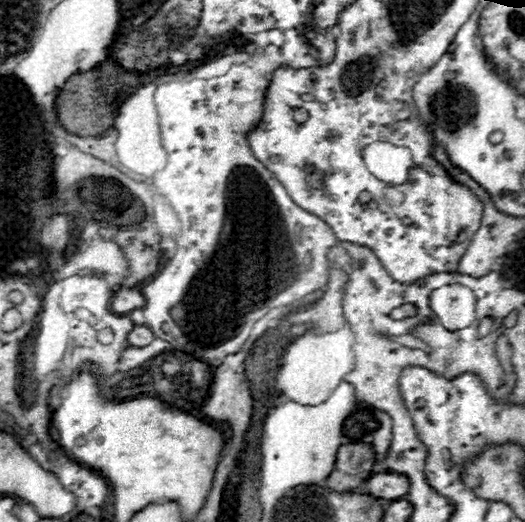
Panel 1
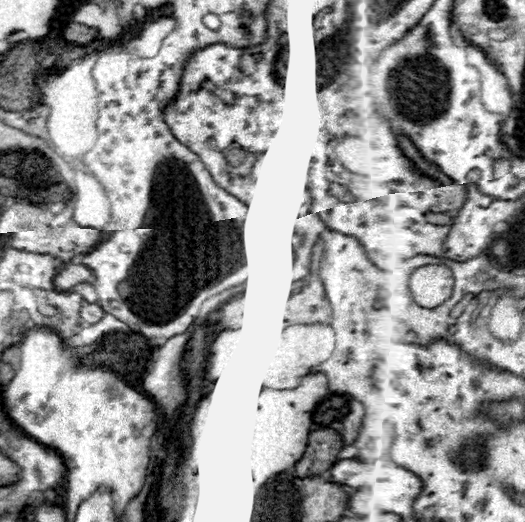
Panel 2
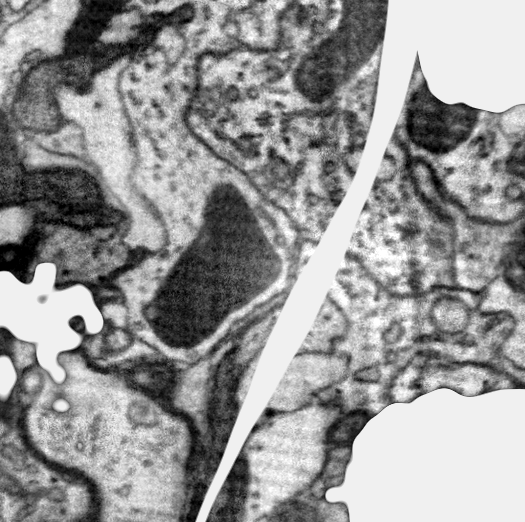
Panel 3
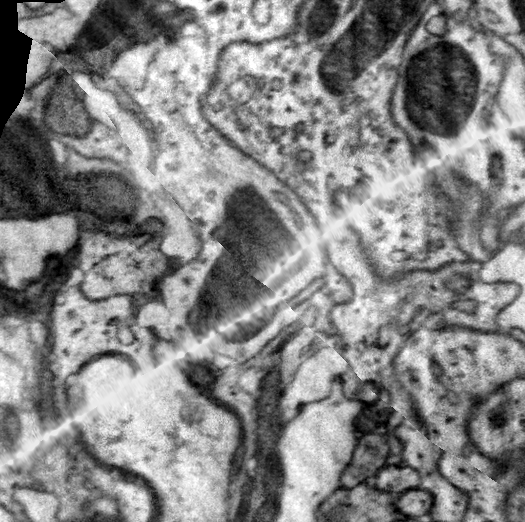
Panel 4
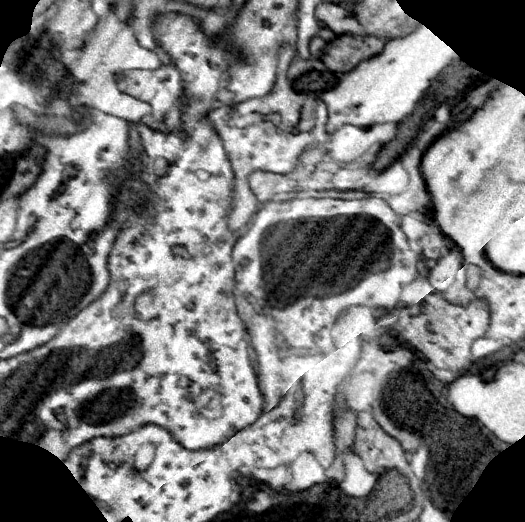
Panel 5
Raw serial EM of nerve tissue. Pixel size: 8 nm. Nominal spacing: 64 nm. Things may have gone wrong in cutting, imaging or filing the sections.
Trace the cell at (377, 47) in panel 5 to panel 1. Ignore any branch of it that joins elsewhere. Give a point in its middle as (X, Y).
(354, 463)

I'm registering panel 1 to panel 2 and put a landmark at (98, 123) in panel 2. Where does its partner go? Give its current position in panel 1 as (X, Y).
(167, 144)

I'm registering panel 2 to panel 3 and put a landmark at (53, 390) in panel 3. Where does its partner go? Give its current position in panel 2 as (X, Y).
(33, 364)

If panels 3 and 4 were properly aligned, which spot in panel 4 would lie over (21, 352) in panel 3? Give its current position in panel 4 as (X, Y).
(65, 362)

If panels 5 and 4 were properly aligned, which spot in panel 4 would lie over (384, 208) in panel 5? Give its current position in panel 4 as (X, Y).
(239, 354)

